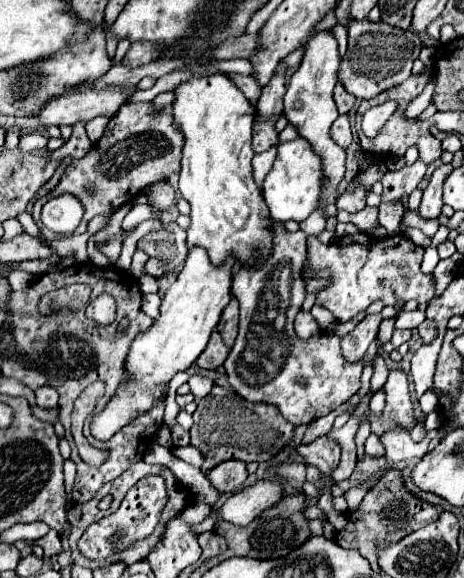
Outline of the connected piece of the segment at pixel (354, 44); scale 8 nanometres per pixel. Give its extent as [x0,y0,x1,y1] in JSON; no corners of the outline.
[338,21,422,99]

